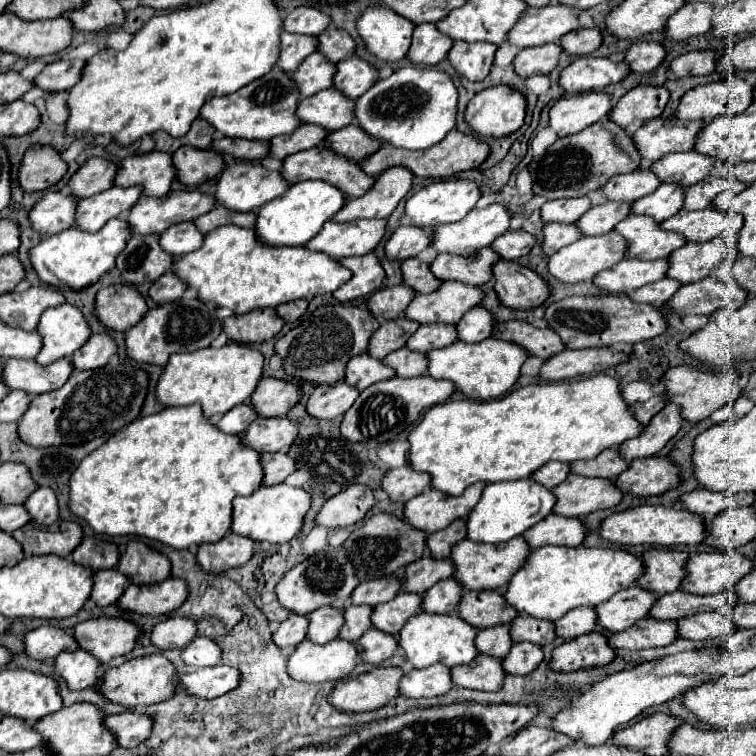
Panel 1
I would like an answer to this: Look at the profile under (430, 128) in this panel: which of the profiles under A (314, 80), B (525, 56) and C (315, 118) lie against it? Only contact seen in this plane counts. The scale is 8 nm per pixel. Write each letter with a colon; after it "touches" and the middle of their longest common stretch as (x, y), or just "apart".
A: apart
B: apart
C: touches (353, 111)

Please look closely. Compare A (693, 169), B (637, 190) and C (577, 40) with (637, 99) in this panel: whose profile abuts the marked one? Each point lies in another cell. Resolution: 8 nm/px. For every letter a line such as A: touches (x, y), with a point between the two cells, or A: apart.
A: apart
B: apart
C: apart

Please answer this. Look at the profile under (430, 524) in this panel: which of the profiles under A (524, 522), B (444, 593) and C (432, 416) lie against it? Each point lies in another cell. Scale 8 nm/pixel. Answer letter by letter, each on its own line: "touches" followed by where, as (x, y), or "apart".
A: touches (476, 502)
B: apart
C: touches (456, 495)

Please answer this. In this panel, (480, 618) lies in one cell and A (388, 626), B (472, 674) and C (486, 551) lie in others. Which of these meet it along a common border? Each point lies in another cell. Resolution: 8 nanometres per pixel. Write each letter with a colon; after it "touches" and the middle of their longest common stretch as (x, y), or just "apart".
A: apart
B: apart
C: touches (482, 590)

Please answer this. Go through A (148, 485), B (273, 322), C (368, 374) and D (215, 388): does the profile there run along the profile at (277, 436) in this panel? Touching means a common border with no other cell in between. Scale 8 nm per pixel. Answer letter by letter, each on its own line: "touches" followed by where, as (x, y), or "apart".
A: touches (248, 446)
B: apart
C: apart
D: apart

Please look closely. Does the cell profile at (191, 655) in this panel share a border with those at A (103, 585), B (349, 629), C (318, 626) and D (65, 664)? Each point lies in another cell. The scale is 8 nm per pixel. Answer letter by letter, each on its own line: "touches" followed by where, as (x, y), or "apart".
A: apart
B: apart
C: apart
D: apart

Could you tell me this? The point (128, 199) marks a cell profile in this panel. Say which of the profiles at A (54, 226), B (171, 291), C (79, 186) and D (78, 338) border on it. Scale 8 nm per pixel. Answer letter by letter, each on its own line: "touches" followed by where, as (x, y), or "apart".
A: touches (74, 213)
B: apart
C: touches (95, 193)
D: apart

